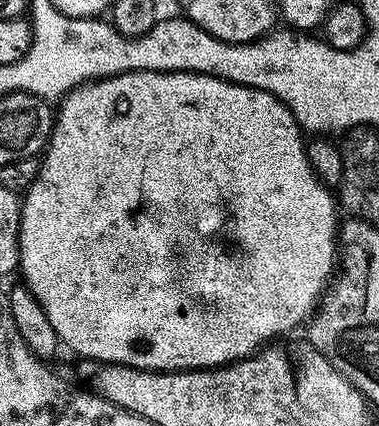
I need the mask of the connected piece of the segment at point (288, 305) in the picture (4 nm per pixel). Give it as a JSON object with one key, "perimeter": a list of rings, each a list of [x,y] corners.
{"perimeter":[[[122,72],[120,76],[105,76],[73,88],[57,104],[55,127],[51,130],[45,151],[41,156],[39,173],[30,188],[21,196],[21,222],[19,223],[19,266],[23,272],[22,283],[35,295],[37,302],[49,314],[53,330],[57,330],[60,341],[76,352],[76,357],[99,360],[103,364],[124,364],[134,368],[148,368],[151,372],[192,372],[198,368],[219,368],[223,364],[234,364],[247,356],[254,356],[260,348],[276,338],[283,338],[299,323],[302,325],[314,313],[322,295],[329,287],[329,281],[337,268],[337,200],[332,189],[321,183],[312,170],[307,157],[305,133],[293,118],[289,106],[285,106],[276,96],[260,88],[250,88],[238,82],[222,80],[214,74],[202,72]]]}

